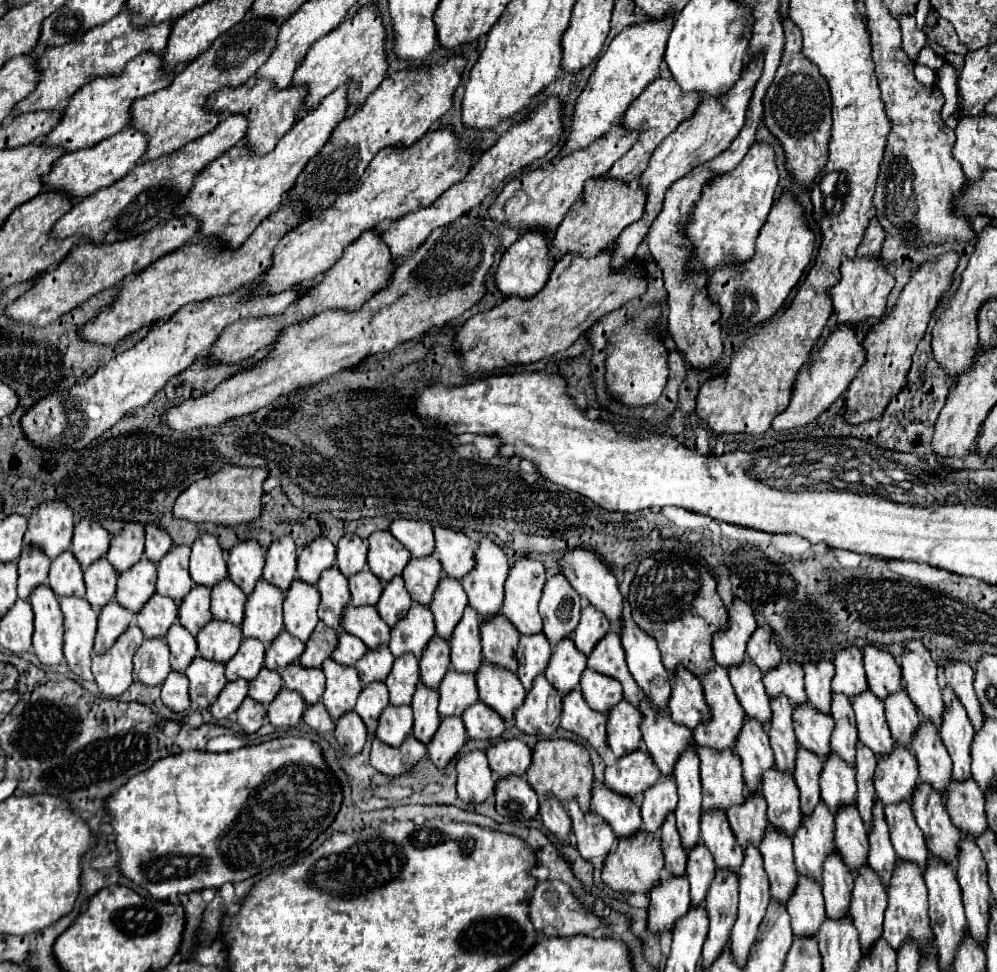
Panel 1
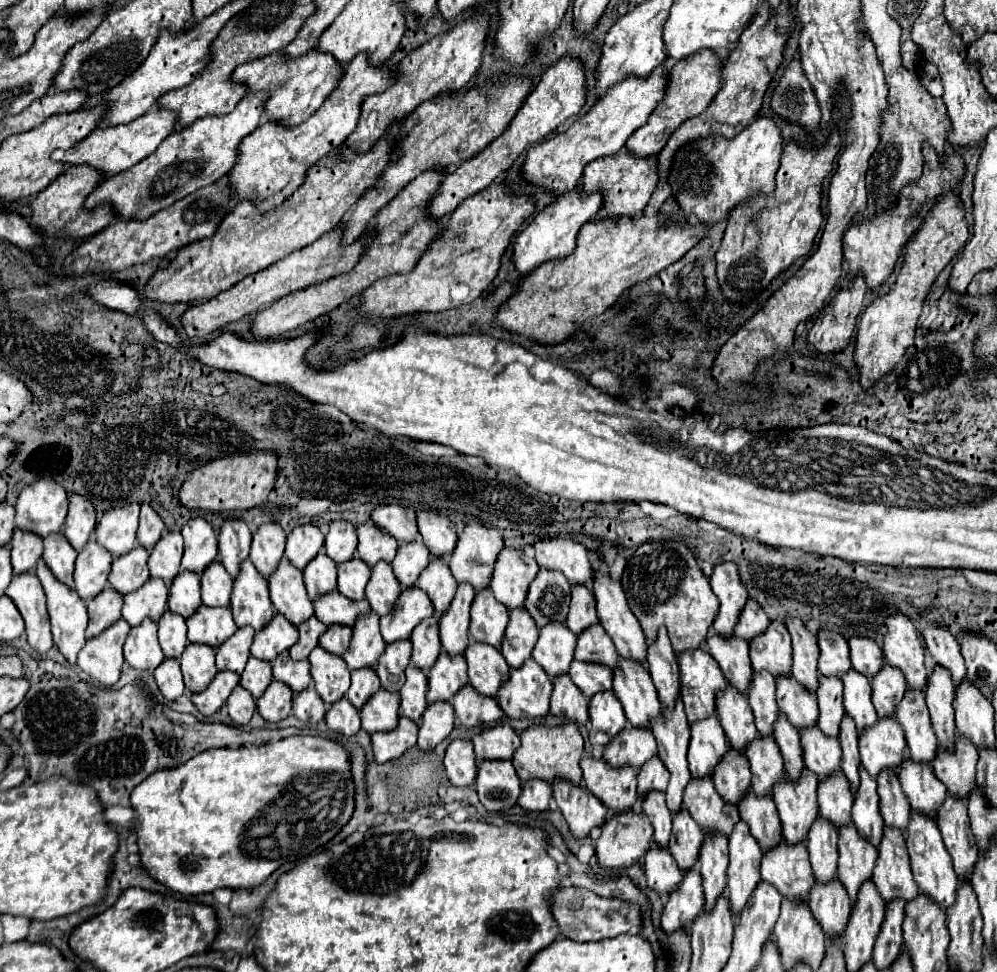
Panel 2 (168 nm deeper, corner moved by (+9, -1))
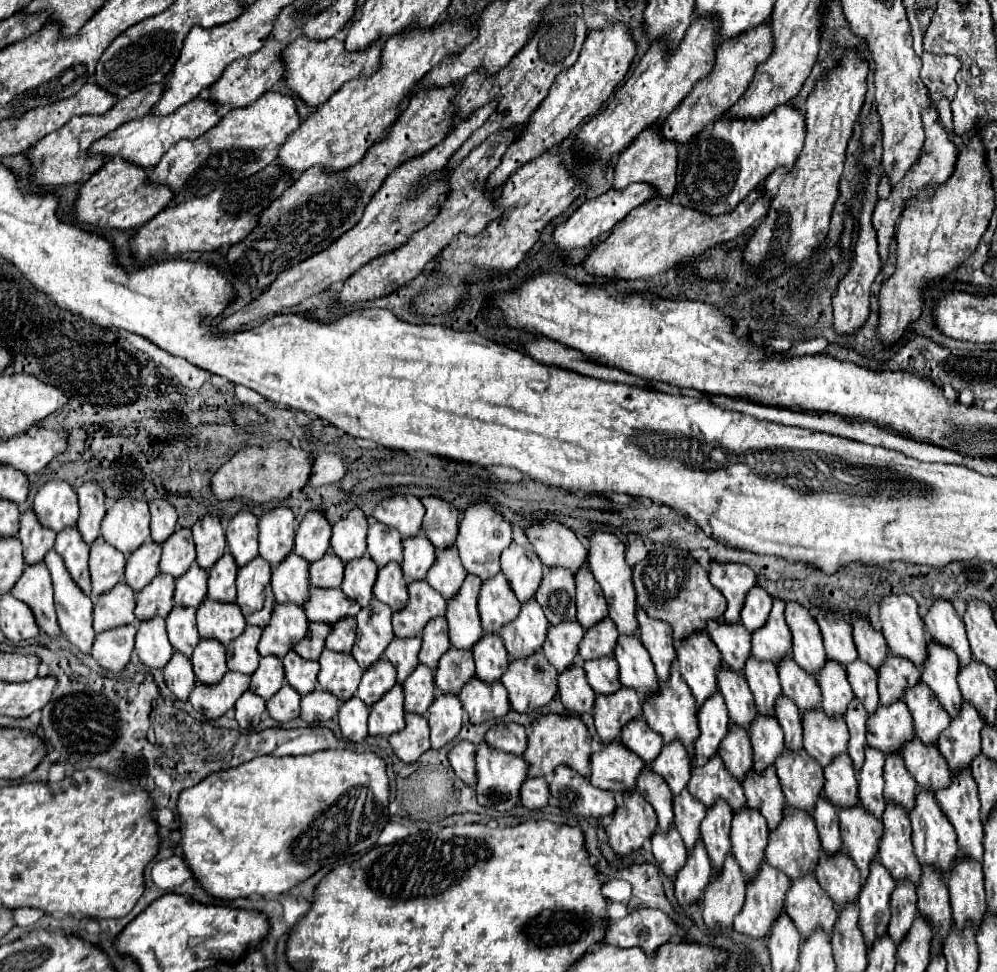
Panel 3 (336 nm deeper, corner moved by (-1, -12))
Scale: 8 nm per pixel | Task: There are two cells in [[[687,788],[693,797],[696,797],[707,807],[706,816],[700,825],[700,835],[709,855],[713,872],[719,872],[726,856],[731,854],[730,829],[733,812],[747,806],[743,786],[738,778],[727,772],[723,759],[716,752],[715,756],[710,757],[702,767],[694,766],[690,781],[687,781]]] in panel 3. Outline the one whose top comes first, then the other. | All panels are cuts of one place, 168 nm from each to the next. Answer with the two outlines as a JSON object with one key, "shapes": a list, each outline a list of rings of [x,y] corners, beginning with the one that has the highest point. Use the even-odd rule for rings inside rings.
{"shapes":[[[[717,752],[702,767],[694,766],[687,788],[706,807],[711,807],[719,798],[727,801],[734,811],[747,806],[741,782],[727,772],[723,759]]],[[[719,798],[711,807],[706,808],[706,816],[700,825],[700,835],[713,872],[719,872],[726,856],[731,854],[730,829],[733,812],[730,804]]]]}

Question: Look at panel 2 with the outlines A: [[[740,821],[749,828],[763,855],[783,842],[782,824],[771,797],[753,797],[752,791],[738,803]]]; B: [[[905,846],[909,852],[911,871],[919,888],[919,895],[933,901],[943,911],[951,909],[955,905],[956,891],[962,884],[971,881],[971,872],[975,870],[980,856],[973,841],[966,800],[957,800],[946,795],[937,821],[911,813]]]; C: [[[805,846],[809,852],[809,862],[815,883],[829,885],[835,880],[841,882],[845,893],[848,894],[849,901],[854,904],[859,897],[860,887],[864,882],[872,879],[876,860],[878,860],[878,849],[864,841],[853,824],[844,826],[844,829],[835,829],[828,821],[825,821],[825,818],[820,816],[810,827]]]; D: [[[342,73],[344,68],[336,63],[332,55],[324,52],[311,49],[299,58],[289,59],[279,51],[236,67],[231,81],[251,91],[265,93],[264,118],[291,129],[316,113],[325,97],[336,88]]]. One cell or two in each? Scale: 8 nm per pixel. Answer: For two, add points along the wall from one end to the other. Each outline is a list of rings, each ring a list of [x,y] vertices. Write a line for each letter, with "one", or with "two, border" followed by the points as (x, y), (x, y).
A: one
B: two, border (937, 821), (936, 825), (945, 849), (950, 856), (953, 871), (962, 883)
C: two, border (839, 829), (838, 854), (836, 879)
D: one

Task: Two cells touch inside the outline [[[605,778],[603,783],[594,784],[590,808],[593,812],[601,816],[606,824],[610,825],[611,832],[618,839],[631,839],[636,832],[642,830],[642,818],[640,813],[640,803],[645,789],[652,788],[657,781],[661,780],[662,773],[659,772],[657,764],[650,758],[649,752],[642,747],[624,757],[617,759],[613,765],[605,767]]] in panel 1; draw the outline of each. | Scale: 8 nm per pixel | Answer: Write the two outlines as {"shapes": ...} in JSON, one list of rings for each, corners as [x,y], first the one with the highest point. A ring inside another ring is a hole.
{"shapes":[[[[644,747],[627,753],[624,757],[617,759],[613,765],[606,766],[604,773],[606,788],[610,788],[612,792],[617,792],[620,796],[627,796],[630,799],[637,800],[641,799],[645,789],[652,788],[662,777],[662,773],[659,772],[657,764],[654,764],[654,760],[650,758],[649,752],[646,752],[646,748]]],[[[605,782],[594,784],[590,808],[610,825],[611,832],[618,839],[631,839],[642,830],[639,801],[612,792],[606,788]]]]}

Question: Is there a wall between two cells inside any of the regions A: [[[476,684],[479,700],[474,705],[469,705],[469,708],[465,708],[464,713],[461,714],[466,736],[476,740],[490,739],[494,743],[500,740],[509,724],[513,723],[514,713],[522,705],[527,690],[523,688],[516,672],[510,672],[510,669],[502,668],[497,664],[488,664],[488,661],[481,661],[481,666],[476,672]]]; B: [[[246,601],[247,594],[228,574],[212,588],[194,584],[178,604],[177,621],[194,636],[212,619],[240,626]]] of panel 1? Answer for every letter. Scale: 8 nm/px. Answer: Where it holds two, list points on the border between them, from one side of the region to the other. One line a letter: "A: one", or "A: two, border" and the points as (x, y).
A: two, border (479, 701), (494, 708), (509, 723)
B: two, border (211, 588), (209, 610), (212, 618)

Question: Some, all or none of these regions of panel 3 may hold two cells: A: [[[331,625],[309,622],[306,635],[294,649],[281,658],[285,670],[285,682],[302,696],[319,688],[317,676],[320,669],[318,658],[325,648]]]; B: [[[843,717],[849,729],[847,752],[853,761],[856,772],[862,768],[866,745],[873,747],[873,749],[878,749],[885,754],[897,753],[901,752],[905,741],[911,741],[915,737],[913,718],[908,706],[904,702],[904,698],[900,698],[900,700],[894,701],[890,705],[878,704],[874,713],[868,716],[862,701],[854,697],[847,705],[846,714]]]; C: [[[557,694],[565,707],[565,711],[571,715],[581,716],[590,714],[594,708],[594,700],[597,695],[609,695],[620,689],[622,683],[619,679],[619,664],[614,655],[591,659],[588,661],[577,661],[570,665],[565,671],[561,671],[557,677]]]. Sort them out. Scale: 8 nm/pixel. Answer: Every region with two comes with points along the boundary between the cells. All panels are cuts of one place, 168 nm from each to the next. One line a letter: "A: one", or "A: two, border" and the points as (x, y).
A: two, border (293, 650), (307, 659), (317, 660)
B: two, border (868, 716), (865, 722), (865, 741), (867, 744)
C: two, border (582, 661), (582, 668), (585, 672), (587, 683), (597, 694)

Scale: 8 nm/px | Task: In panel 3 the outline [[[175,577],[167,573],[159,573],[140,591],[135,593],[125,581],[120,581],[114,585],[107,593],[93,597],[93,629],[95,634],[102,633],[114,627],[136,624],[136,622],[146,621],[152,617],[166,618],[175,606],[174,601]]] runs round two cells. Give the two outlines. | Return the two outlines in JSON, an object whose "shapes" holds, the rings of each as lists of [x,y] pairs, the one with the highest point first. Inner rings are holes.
{"shapes":[[[[159,573],[140,591],[135,593],[135,620],[146,621],[152,617],[166,618],[175,606],[175,577]]],[[[125,581],[114,585],[107,593],[93,597],[93,629],[95,634],[114,627],[136,624],[135,592]]]]}

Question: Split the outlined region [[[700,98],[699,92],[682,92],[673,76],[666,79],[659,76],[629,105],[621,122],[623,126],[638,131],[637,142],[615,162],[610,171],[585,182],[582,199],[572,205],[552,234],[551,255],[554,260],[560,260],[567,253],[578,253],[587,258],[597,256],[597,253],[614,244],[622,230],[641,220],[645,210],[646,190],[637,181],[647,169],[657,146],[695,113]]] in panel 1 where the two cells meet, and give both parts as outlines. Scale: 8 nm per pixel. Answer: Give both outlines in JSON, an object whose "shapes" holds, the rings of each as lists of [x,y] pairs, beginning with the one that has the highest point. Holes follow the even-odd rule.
{"shapes":[[[[658,77],[629,105],[621,120],[622,125],[629,129],[638,131],[637,142],[619,159],[606,176],[612,180],[624,181],[625,184],[632,184],[640,179],[641,174],[647,169],[649,160],[657,149],[657,146],[673,133],[685,119],[695,113],[699,106],[701,94],[699,92],[684,93],[681,86],[676,83],[674,77]]],[[[606,174],[585,182],[582,199],[569,209],[563,222],[552,234],[551,255],[560,260],[567,253],[578,253],[591,258],[608,246],[613,245],[622,230],[641,220],[645,210],[646,190],[637,181],[625,184],[612,180]]]]}

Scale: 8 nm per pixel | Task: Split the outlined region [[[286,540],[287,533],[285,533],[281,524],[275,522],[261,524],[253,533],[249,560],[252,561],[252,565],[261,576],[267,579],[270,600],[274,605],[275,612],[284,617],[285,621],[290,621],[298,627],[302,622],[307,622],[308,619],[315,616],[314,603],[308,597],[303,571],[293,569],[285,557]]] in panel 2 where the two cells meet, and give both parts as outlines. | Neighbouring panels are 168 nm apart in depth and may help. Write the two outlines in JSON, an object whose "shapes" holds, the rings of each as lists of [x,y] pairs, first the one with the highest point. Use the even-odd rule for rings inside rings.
{"shapes":[[[[275,522],[263,523],[253,533],[249,560],[265,579],[271,579],[285,557],[286,540],[287,533]]],[[[286,557],[282,558],[276,573],[267,579],[270,600],[275,612],[298,627],[315,616],[313,600],[308,597],[303,571],[293,569]]]]}

